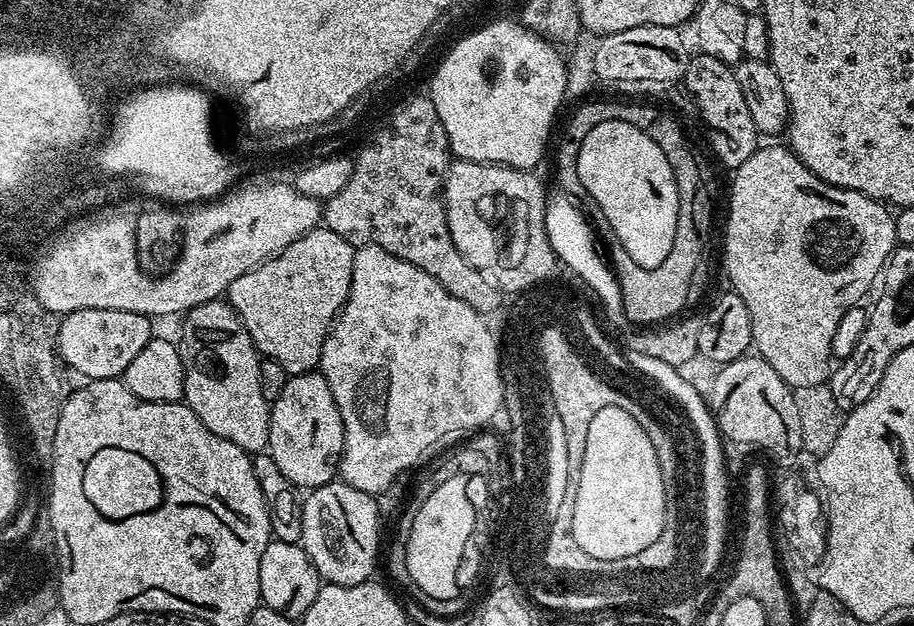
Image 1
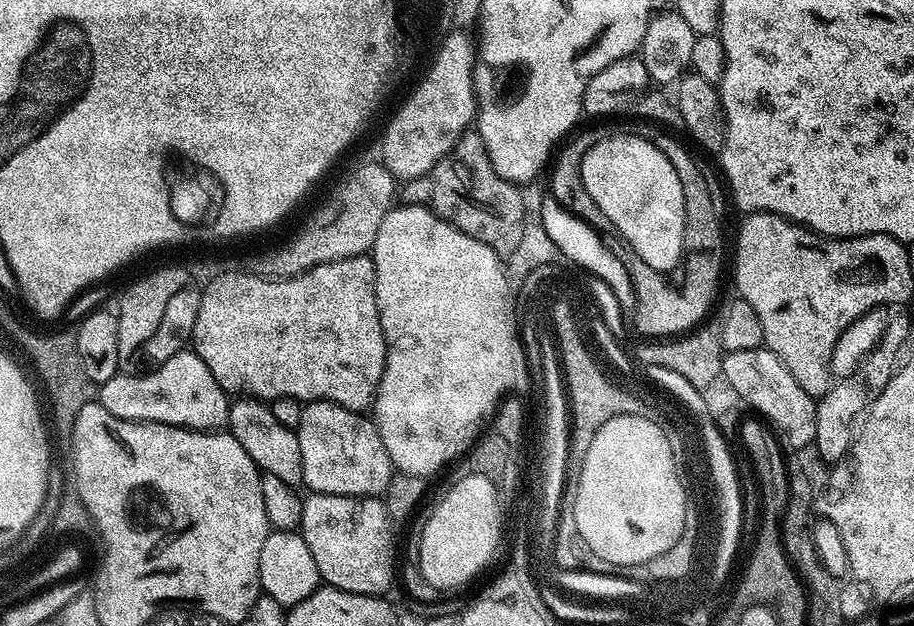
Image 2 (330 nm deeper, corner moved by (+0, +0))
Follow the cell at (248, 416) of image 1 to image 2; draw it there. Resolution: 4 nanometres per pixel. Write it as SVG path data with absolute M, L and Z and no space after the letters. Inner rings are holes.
M255 398L237 400L240 401L237 404L235 401L228 409L227 431L231 432L234 438L238 438L242 450L250 454L250 458L261 473L275 474L277 478L282 478L282 482L299 489L304 483L304 475L302 474L302 449L298 447L295 431L282 426L282 422L274 418L271 407L265 401Z

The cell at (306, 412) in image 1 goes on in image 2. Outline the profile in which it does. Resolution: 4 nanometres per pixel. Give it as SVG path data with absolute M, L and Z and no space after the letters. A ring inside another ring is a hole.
M314 400L304 404L302 420L294 431L302 449L303 487L309 488L309 493L383 497L394 469L386 446L382 446L375 419L329 400Z

